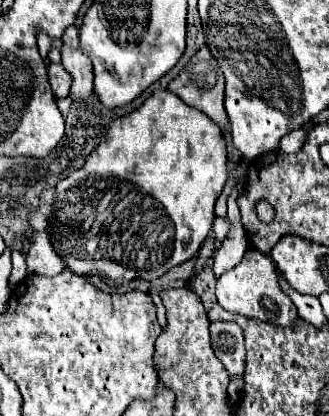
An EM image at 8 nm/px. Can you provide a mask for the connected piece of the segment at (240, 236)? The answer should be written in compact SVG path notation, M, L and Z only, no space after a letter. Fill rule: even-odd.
M233 189L231 197L229 197L229 213L227 213L227 217L233 223L233 227L231 227L231 233L227 235L227 239L215 251L213 271L215 271L216 278L225 273L227 269L235 267L239 263L239 259L245 255L245 251L247 251L247 235L245 235L245 229L243 229L243 225L239 221L237 189Z

